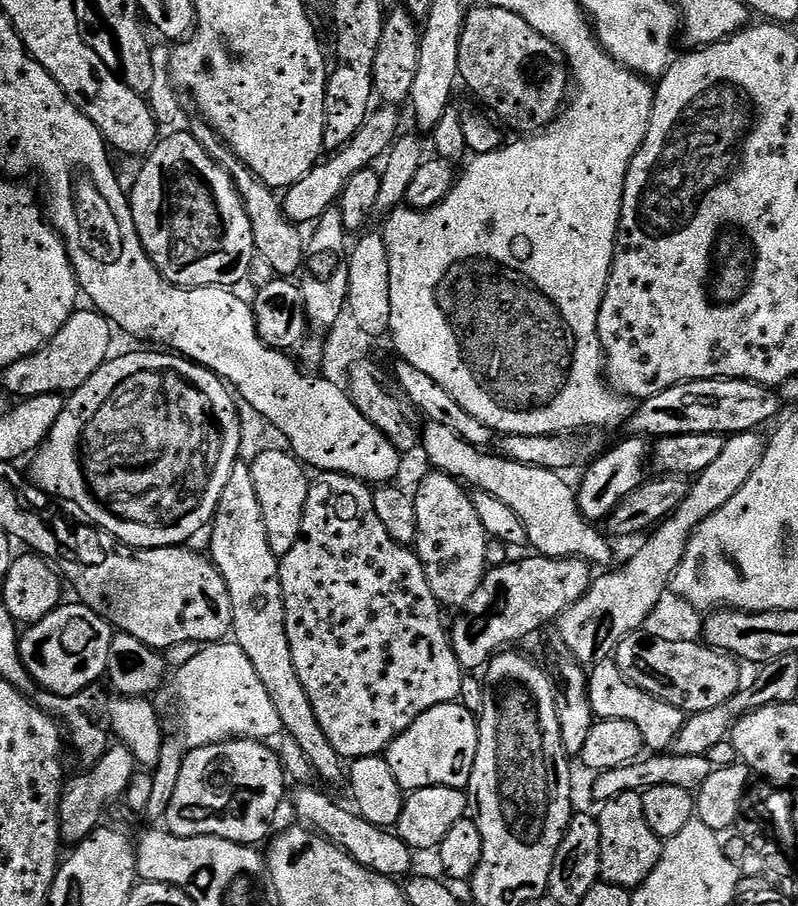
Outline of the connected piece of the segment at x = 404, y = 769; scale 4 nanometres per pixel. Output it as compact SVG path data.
M460 702L439 704L422 713L401 736L397 736L388 747L386 759L405 793L438 786L464 790L468 788L470 774L474 770L479 737L480 726L476 714L464 708Z

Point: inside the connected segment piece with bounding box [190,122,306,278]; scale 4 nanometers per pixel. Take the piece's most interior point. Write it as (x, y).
(279, 243)

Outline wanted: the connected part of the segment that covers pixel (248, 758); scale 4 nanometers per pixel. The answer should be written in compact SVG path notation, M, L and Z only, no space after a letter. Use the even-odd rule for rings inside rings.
M227 740L221 744L192 748L182 762L182 774L178 774L178 787L170 801L166 817L167 831L176 836L213 836L226 838L249 846L260 846L273 835L272 819L284 800L286 775L279 755L259 740Z

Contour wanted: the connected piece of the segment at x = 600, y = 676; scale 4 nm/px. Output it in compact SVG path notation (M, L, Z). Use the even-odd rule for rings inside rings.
M612 658L591 665L588 672L588 697L596 720L619 718L621 722L634 722L634 726L638 726L642 733L645 749L652 754L667 753L675 745L686 719L686 714L678 710L678 706L670 706L670 702L662 702L662 698L646 694L646 690L638 690L638 686L631 684L622 670L618 670Z

